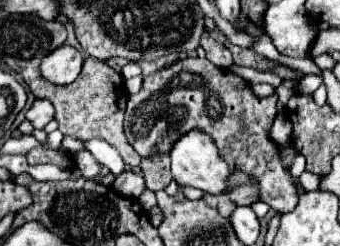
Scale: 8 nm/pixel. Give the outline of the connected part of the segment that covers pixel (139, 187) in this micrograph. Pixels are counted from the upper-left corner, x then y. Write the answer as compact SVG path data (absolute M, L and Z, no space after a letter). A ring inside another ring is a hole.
M125 170L125 172L121 172L119 176L115 176L111 188L113 188L115 192L121 192L121 196L137 198L137 196L145 190L145 182L143 182L143 176L141 176L139 172Z

